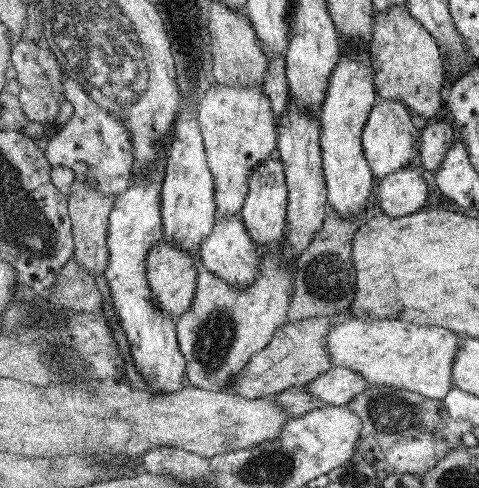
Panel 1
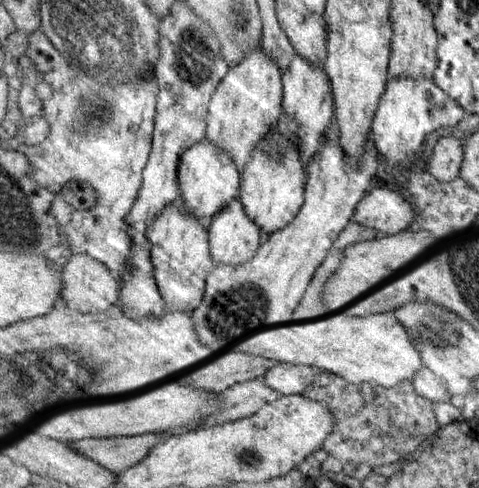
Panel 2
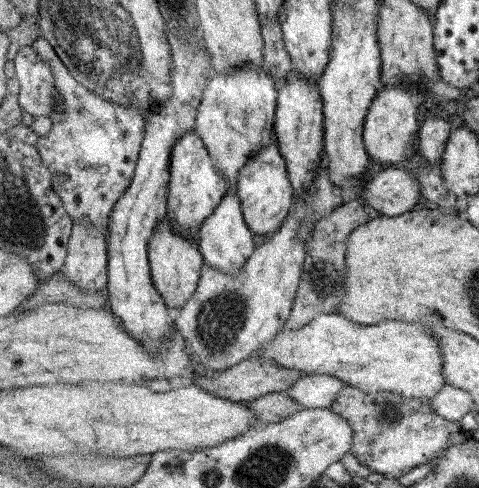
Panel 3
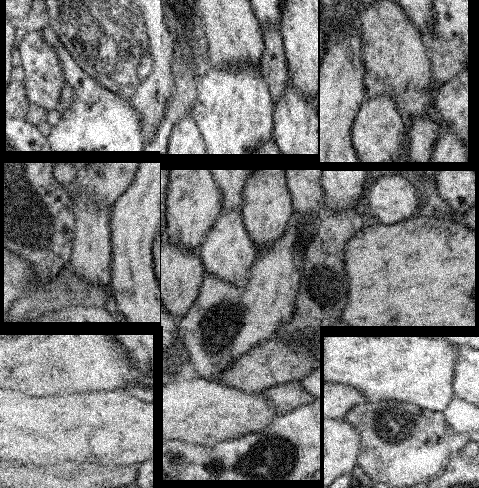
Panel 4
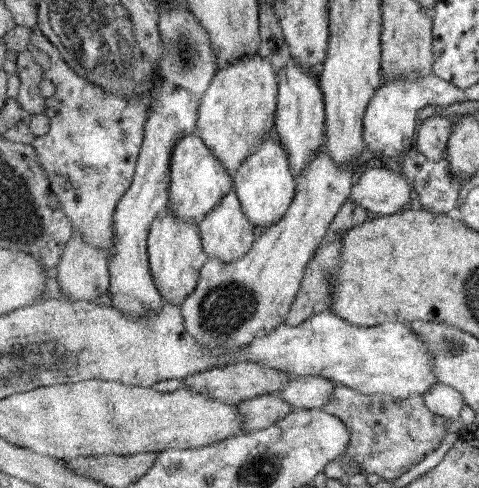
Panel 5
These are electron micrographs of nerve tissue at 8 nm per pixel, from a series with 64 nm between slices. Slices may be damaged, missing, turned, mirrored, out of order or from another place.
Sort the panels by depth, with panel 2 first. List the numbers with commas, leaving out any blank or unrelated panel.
2, 5, 3, 4, 1

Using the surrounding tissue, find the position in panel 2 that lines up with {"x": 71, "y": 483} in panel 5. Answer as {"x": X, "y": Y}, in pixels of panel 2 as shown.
{"x": 62, "y": 464}

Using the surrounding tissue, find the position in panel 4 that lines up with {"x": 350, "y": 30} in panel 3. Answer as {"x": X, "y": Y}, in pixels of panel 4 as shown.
{"x": 338, "y": 29}

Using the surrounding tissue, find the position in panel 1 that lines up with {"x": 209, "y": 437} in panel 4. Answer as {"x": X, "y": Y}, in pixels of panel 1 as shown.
{"x": 206, "y": 445}

